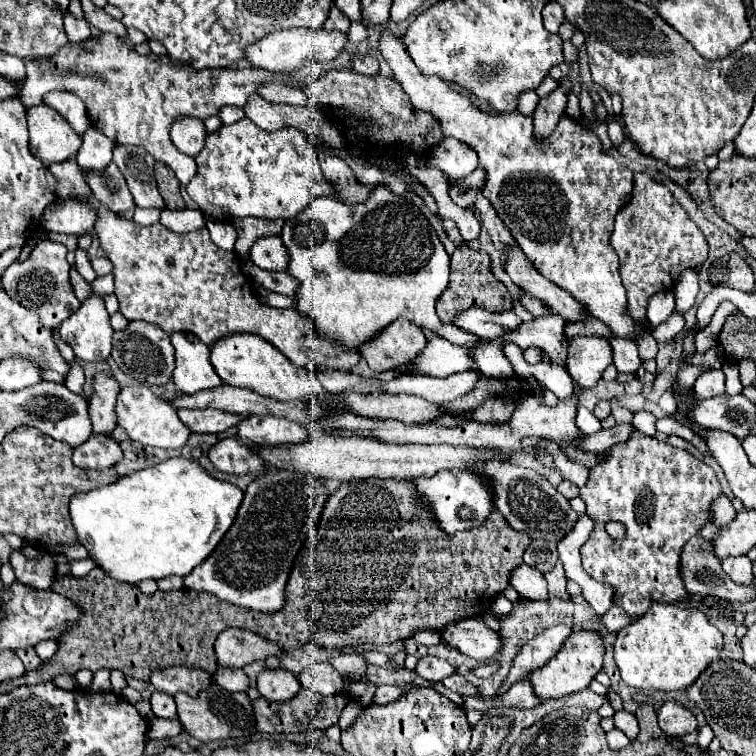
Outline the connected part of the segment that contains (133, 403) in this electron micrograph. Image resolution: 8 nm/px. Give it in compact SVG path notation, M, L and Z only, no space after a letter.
M136 384L136 386L124 386L120 388L118 400L116 400L116 416L118 426L122 426L128 436L140 444L158 446L158 448L180 448L188 440L190 430L176 414L176 408L164 400L162 396L154 394L150 388Z

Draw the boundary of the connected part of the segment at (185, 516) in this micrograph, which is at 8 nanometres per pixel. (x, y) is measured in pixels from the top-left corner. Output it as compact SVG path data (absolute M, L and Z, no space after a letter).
M168 458L156 466L120 476L114 484L70 498L70 516L78 542L112 580L138 584L140 580L188 576L204 562L232 526L242 490L206 474L196 462Z

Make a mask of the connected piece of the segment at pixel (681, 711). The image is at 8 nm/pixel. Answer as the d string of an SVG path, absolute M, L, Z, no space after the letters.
M668 700L658 710L658 726L668 736L682 736L694 732L698 728L698 722L692 710L688 710L684 704L676 700Z

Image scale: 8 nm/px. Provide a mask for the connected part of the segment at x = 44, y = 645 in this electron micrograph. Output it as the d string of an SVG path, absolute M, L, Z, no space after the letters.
M44 640L44 642L38 642L34 646L36 654L42 658L42 660L48 660L54 652L56 652L56 640Z

